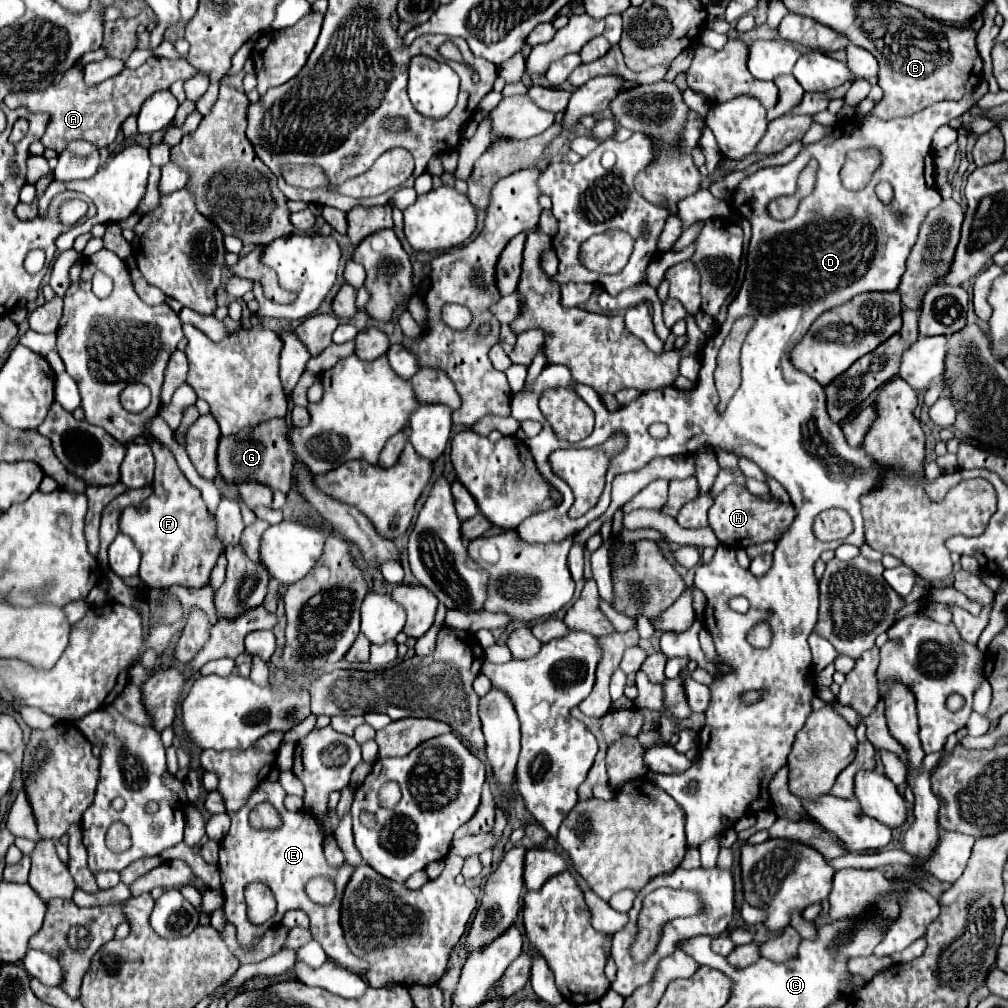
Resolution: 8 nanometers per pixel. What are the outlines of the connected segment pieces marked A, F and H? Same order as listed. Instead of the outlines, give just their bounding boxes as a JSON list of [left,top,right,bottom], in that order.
[[6,58,198,154],[120,440,224,588],[708,486,796,550]]

